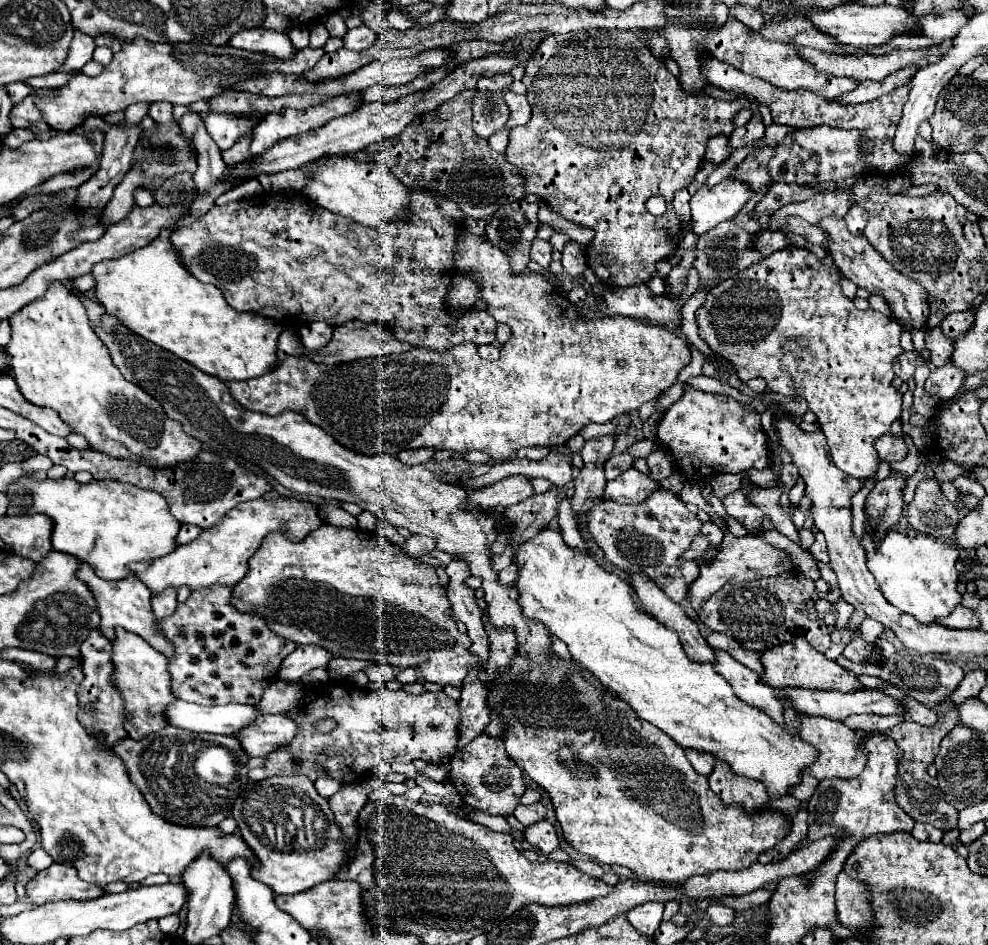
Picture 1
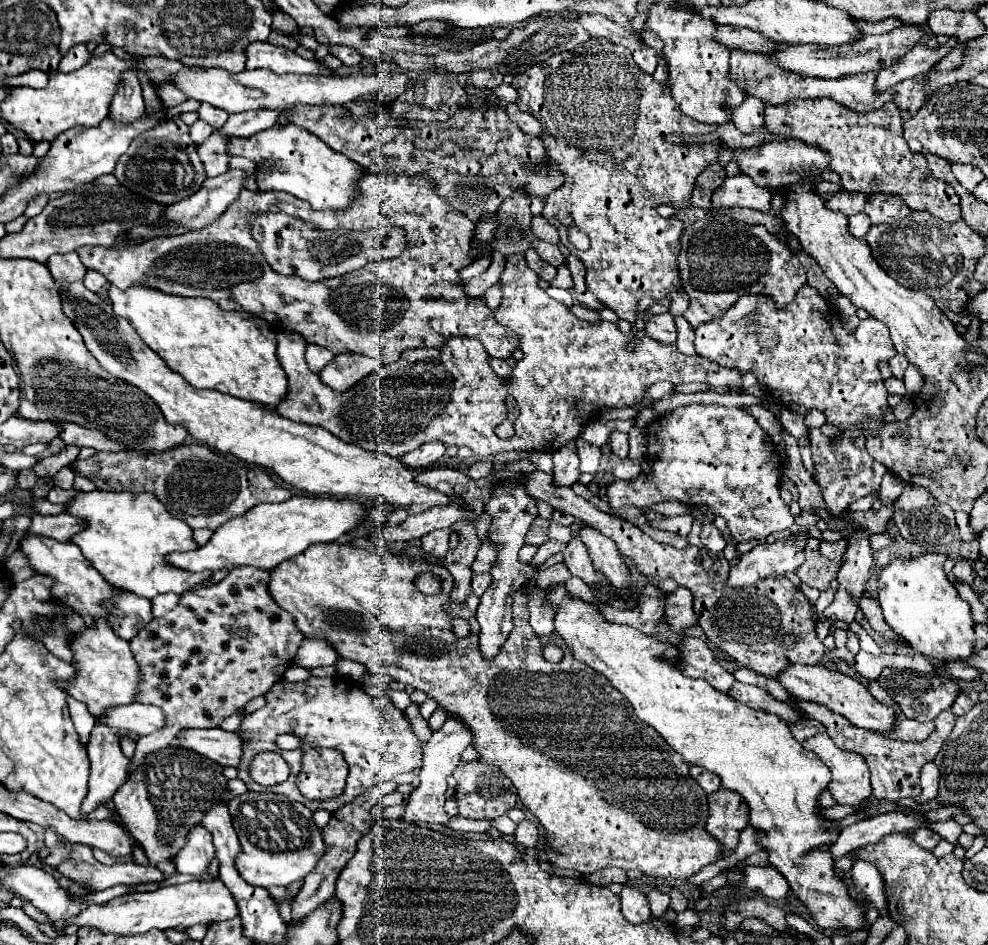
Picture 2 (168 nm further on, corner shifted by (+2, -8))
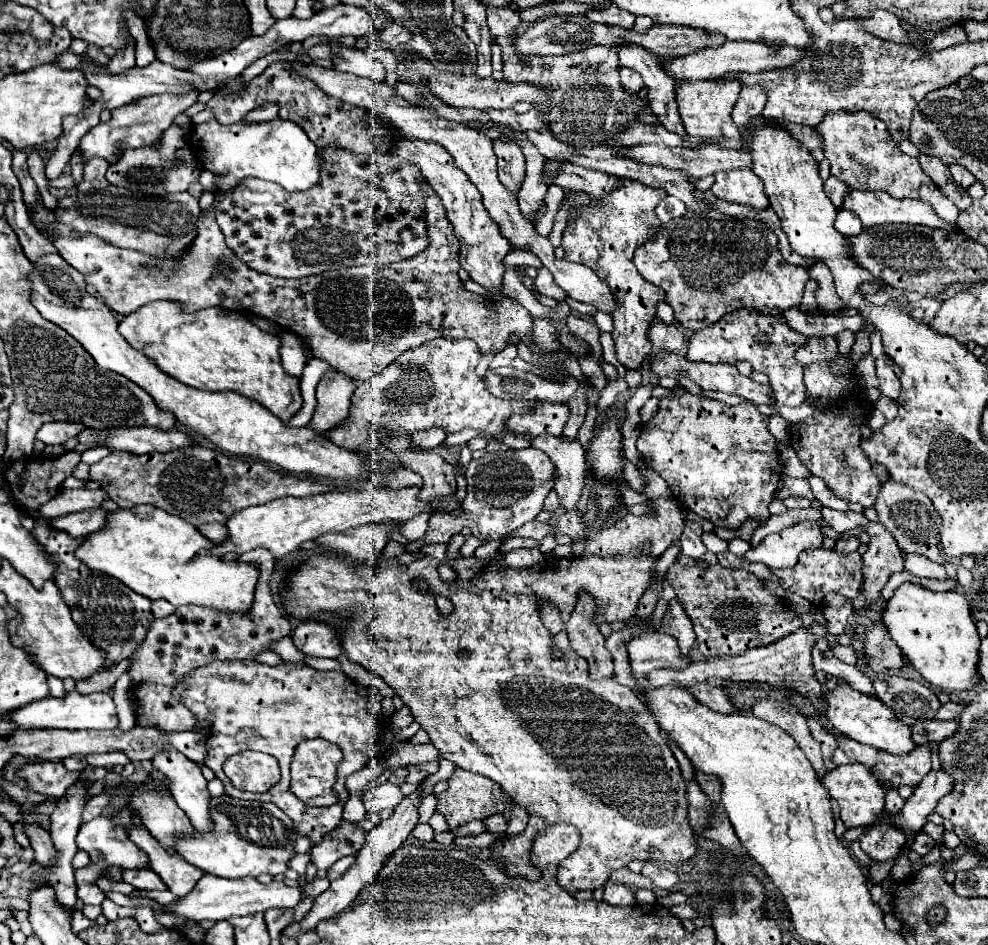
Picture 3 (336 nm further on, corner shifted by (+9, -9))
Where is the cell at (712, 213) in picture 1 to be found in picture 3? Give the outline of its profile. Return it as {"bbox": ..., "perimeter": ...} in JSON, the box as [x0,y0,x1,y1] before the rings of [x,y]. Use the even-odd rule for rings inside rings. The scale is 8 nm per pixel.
{"bbox":[710,170,768,210],"perimeter":[[[752,170],[718,172],[710,192],[718,196],[718,200],[752,206],[754,210],[768,208],[768,196],[762,188],[762,180]]]}

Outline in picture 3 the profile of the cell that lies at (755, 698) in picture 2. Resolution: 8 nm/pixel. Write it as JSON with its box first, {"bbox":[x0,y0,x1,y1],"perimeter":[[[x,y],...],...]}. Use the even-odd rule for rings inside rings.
{"bbox":[687,684,742,714],"perimeter":[[[694,684],[694,686],[687,687],[698,702],[702,702],[704,706],[722,712],[722,714],[738,714],[742,712],[738,706],[732,704],[726,688],[718,688],[718,686],[710,686],[710,684]]]}

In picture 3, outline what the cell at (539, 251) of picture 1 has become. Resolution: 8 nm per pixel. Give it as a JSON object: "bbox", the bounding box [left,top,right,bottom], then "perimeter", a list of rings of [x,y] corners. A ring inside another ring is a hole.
{"bbox":[534,268,566,300],"perimeter":[[[538,268],[538,276],[534,280],[536,290],[544,296],[550,296],[554,300],[564,300],[566,292],[562,292],[562,288],[558,288],[558,284],[554,284],[554,278],[550,276],[550,272],[546,272],[546,268]]]}

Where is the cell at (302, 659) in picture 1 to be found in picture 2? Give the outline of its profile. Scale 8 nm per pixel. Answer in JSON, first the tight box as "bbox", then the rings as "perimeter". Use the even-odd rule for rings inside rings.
{"bbox":[295,639,339,669],"perimeter":[[[303,639],[301,647],[297,649],[295,655],[295,665],[301,665],[305,669],[311,667],[325,667],[325,665],[335,665],[339,659],[337,651],[325,641],[325,639]]]}

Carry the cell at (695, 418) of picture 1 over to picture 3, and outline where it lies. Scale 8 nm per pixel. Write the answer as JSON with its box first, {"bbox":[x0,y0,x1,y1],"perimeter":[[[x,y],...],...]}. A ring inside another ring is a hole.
{"bbox":[636,394,782,530],"perimeter":[[[684,394],[676,400],[664,396],[658,412],[642,424],[642,434],[636,448],[644,456],[646,466],[656,470],[668,482],[670,492],[680,506],[710,520],[714,526],[740,530],[750,518],[758,524],[764,524],[770,518],[768,506],[774,500],[782,468],[778,462],[776,440],[768,430],[768,416],[760,414],[754,404],[746,402],[740,406],[726,406],[718,400],[708,400],[694,394]]]}

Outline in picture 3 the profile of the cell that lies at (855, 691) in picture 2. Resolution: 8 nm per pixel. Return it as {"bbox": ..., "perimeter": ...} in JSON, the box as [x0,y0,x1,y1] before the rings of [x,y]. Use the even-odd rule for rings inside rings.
{"bbox":[818,684,914,754],"perimeter":[[[844,684],[830,692],[824,692],[818,698],[818,702],[826,706],[826,720],[838,732],[842,732],[844,736],[848,736],[852,740],[858,740],[862,744],[870,744],[878,750],[886,750],[886,752],[894,752],[894,754],[906,754],[914,748],[914,742],[910,738],[910,726],[902,724],[894,716],[894,712],[884,702],[880,702],[876,696],[866,696],[858,690],[854,690],[852,686]]]}

